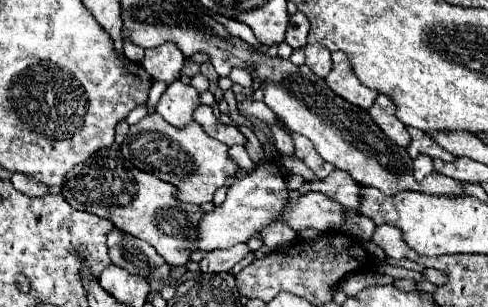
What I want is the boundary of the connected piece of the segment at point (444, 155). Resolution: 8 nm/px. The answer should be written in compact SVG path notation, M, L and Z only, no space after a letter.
M407 127L407 131L411 133L411 139L413 139L411 145L407 147L407 151L409 151L409 155L413 159L417 159L417 155L421 155L421 153L425 153L425 155L429 155L433 159L439 157L443 161L455 161L457 159L453 153L447 153L443 147L439 147L435 143L435 139L429 137L427 133L421 133L419 129L413 129L413 127Z

